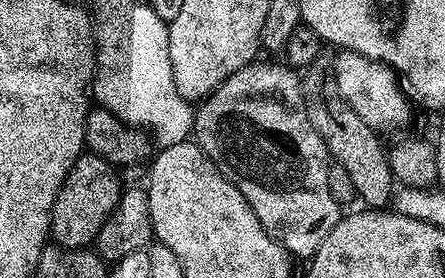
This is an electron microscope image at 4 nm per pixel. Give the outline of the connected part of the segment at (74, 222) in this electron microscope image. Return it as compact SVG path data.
M93 154L79 156L72 170L68 170L54 209L50 211L50 236L55 245L85 249L97 241L100 226L104 226L118 204L120 187L118 188L118 176L114 172L117 172L115 165L104 158Z

